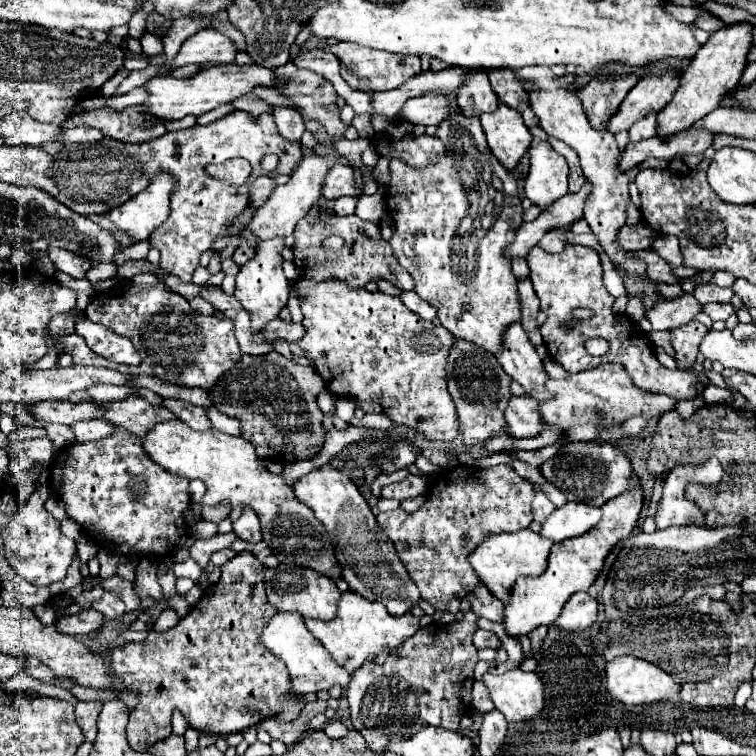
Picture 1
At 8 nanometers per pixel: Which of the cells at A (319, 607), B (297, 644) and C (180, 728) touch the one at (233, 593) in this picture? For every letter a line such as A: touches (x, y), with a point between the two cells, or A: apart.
A: touches (264, 590)
B: touches (274, 655)
C: touches (182, 714)

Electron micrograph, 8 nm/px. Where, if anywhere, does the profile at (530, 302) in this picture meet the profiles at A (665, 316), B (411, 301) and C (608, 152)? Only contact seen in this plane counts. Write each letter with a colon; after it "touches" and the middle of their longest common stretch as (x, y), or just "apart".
A: apart
B: apart
C: apart

